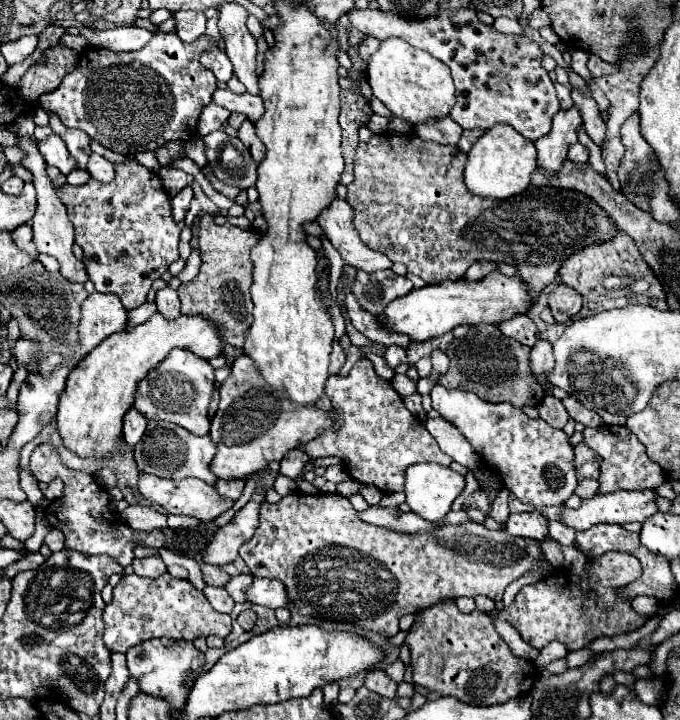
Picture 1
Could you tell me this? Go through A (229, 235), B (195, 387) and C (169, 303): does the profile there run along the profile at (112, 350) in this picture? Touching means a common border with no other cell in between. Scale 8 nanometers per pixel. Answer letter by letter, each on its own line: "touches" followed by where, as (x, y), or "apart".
A: touches (209, 321)
B: touches (161, 362)
C: touches (165, 316)

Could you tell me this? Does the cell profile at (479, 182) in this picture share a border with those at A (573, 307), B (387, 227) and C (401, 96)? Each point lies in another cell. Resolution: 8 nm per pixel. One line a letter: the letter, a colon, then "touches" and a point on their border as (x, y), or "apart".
A: apart
B: touches (486, 197)
C: apart

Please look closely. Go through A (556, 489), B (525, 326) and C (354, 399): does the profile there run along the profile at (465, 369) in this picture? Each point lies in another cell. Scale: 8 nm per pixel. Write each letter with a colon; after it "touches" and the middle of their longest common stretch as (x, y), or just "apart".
A: touches (479, 396)
B: touches (511, 338)
C: apart

